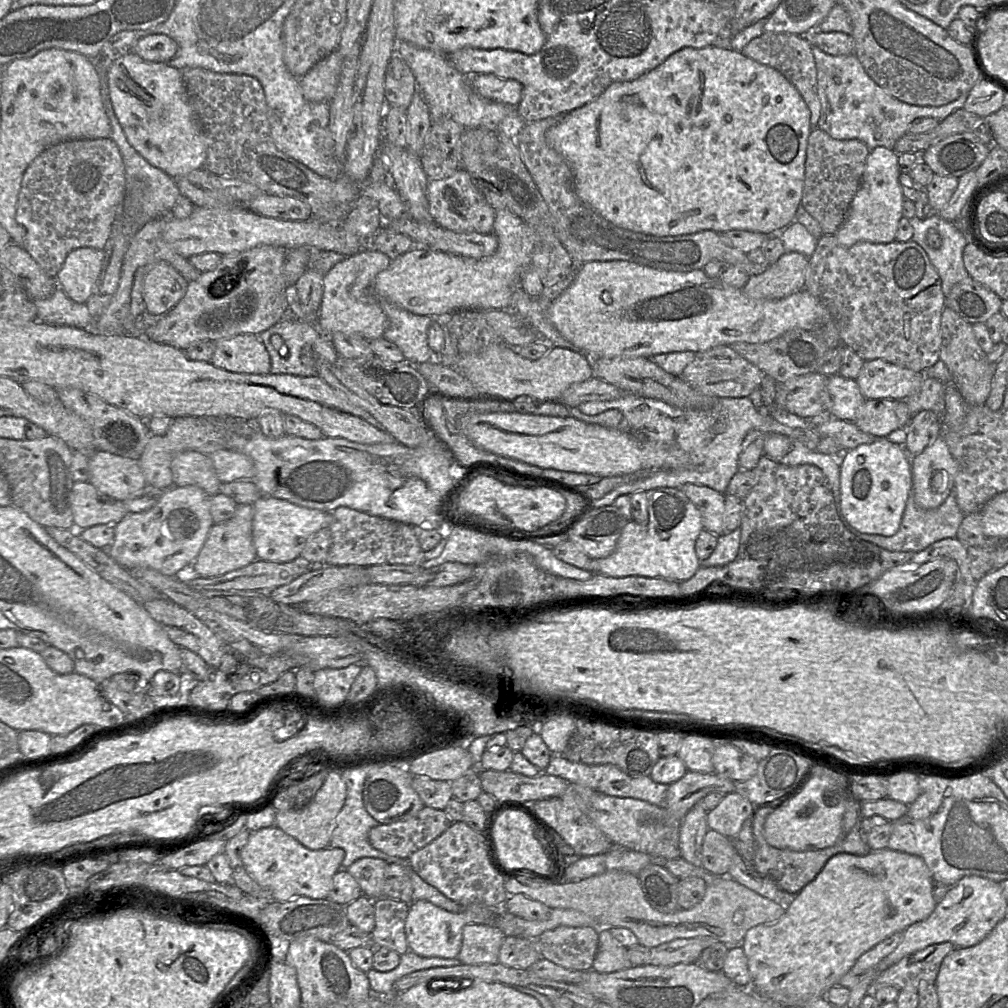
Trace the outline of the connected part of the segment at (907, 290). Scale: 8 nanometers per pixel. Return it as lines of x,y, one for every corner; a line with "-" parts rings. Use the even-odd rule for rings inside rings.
823,235
818,239
815,251
808,259
805,289
817,297
832,314
839,328
842,345
850,347
865,361
882,359
913,371
924,373
926,369
940,360
941,316
946,306
946,297
942,291
941,278
937,270
925,250
916,242
893,241
886,244
858,242
851,247
844,247
839,244
835,235

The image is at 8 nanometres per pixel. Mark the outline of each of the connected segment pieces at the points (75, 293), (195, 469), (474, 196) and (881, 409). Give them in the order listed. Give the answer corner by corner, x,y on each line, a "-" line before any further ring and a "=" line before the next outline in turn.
85,247
71,251
55,277
57,284
72,301
86,303
101,275
104,259
105,250
=
196,451
180,452
171,462
171,471
176,486
197,486
209,496
219,493
221,483
209,455
=
459,168
453,175
429,180
427,185
429,213
433,223
456,232
491,233
496,211
488,204
467,171
=
866,399
853,422
863,432
885,438
894,430
906,427
911,419
912,415
905,400

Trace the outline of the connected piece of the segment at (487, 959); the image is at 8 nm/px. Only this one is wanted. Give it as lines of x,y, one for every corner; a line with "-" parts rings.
471,923
463,927
457,959
462,965
496,964
506,934
494,924

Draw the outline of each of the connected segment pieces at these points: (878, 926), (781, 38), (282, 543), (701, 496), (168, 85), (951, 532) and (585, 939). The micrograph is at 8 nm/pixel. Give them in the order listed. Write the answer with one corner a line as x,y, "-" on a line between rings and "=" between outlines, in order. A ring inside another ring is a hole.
884,848
870,851
866,855
853,855
849,853
838,853
831,857
820,873
808,883
798,894
793,896
785,905
785,914
773,923
763,923
749,929
742,941
742,948
747,958
748,969
752,978
751,989
759,996
769,999
771,995
782,994
801,999
814,999
826,996
827,991
838,985
839,980
855,964
857,959
867,950
888,938
892,934
904,931
911,924
924,920
934,911
937,902
932,894
933,876
925,861
917,855
=
764,32
753,38
741,52
760,64
774,68
797,89
810,110
810,124
813,129
820,119
821,103
817,94
817,70
812,48
804,36
=
262,495
253,507
253,542
257,558
263,561
287,563
299,558
309,537
332,523
332,512
302,507
271,496
=
685,484
681,489
698,508
704,530
716,536
725,534
725,494
719,493
709,487
695,484
=
125,51
113,59
107,86
113,111
129,144
148,163
173,179
202,168
206,140
179,69
=
955,481
954,487
947,499
934,509
924,509
920,507
914,499
913,482
909,492
908,500
902,516
899,530
893,536
883,536
878,534
861,533
845,522
846,528
858,538
873,543
889,551
921,551
934,542
945,538
956,538
957,531
964,518
964,514
959,508
956,500
=
558,926
544,931
535,941
542,958
569,970
588,971
598,949
598,930

